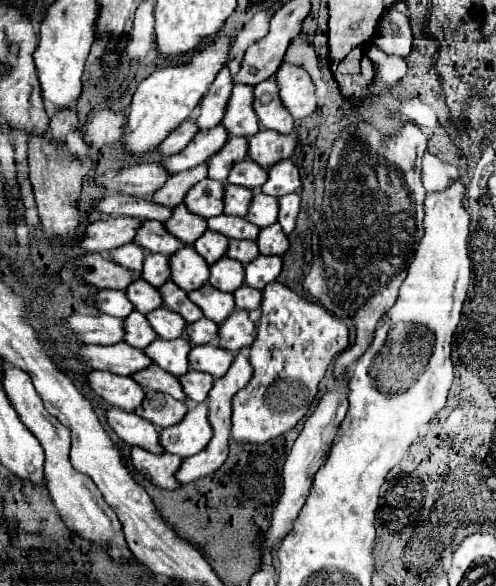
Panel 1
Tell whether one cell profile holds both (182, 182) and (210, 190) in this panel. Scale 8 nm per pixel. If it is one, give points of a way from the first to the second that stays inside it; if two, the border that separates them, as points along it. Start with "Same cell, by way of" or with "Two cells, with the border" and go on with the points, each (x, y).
Two cells, with the border (183, 203), (185, 195), (193, 188), (193, 185), (207, 178)

